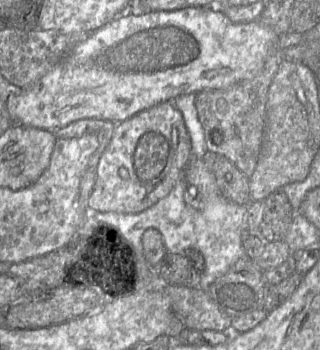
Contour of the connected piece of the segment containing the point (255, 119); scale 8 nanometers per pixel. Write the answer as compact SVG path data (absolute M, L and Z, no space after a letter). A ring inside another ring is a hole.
M270 55L262 72L226 89L205 90L196 93L195 106L204 129L207 151L230 160L248 178L253 174L262 147L267 95L277 72L280 57Z

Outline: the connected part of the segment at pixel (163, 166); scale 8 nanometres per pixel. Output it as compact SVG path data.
M173 101L160 103L117 123L112 139L101 156L93 190L88 200L90 211L137 214L168 196L192 158L191 139L183 115Z

